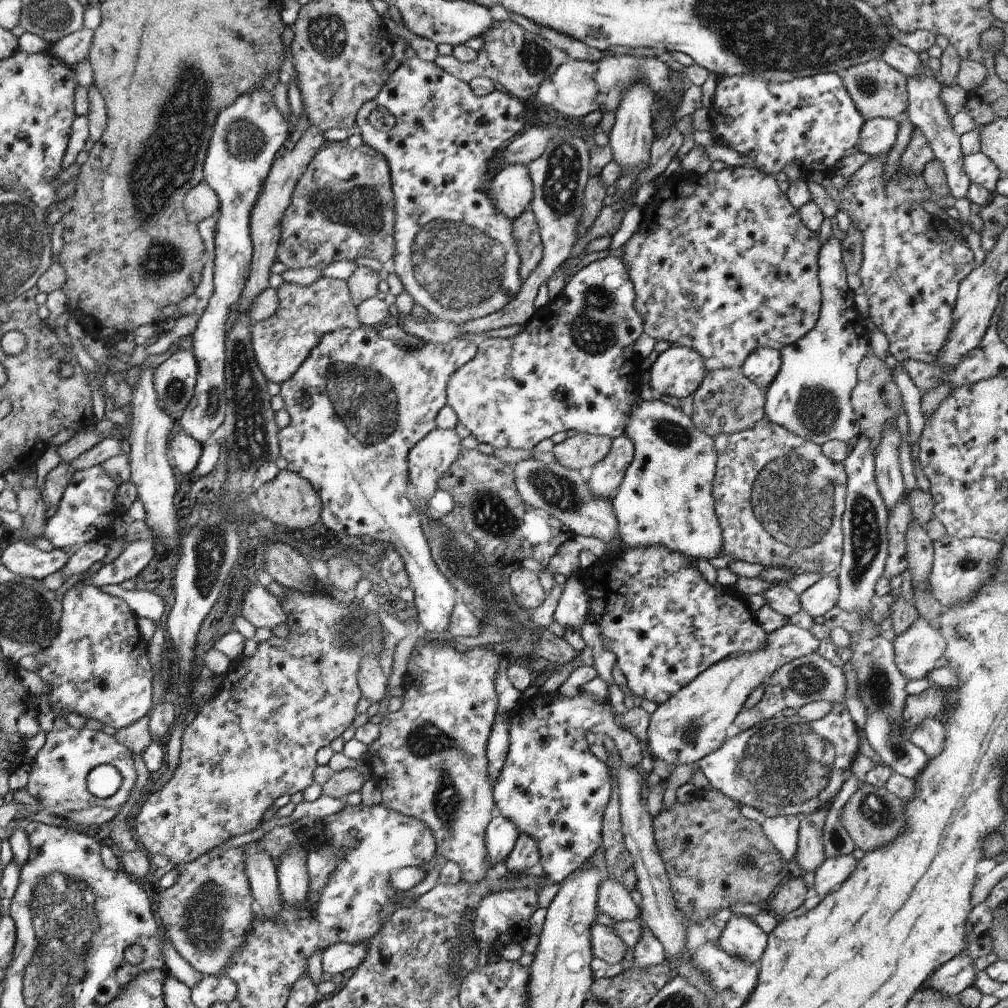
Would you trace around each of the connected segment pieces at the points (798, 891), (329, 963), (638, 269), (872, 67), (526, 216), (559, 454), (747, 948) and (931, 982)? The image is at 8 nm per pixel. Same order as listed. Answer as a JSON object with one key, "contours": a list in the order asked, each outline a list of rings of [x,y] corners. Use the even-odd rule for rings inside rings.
{"contours":[[[[792,876],[792,879],[778,888],[777,896],[774,895],[771,902],[766,905],[780,921],[786,918],[792,910],[800,908],[808,896],[809,890],[805,880],[802,877]]],[[[342,941],[326,947],[321,961],[323,971],[335,975],[360,966],[367,956],[368,946]]],[[[726,167],[720,171],[710,169],[703,175],[691,175],[690,180],[666,181],[666,194],[663,186],[657,189],[655,195],[662,196],[660,202],[656,200],[656,224],[658,228],[650,232],[646,226],[636,229],[624,245],[621,259],[628,268],[630,280],[636,289],[636,309],[642,315],[647,336],[654,340],[665,340],[672,347],[688,347],[698,352],[703,358],[708,371],[718,369],[740,369],[745,360],[760,347],[770,347],[782,350],[789,344],[794,344],[807,332],[810,332],[821,311],[821,286],[819,283],[819,252],[821,249],[820,232],[811,231],[802,222],[799,210],[789,202],[786,193],[778,187],[774,176],[767,175],[752,167]]],[[[881,58],[848,67],[843,70],[841,77],[855,107],[866,121],[878,117],[894,119],[908,108],[907,76]]],[[[533,211],[524,212],[513,220],[513,239],[520,253],[520,275],[524,282],[540,266],[544,258],[544,244],[541,240],[540,225]]],[[[579,433],[555,444],[555,460],[562,466],[579,471],[580,468],[596,468],[596,464],[610,452],[613,439],[608,435]]],[[[732,915],[718,938],[719,945],[731,955],[758,964],[767,947],[768,935],[750,917]]],[[[956,956],[946,964],[939,966],[927,978],[923,988],[932,988],[942,995],[958,996],[966,987],[972,986],[977,970],[974,961],[964,956]]]]}

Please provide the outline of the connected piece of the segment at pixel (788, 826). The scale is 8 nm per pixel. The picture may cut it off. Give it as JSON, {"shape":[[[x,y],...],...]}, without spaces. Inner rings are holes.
{"shape":[[[741,805],[741,813],[748,819],[760,823],[770,842],[780,851],[784,860],[795,859],[799,847],[799,824],[796,815],[769,817],[748,805]]]}

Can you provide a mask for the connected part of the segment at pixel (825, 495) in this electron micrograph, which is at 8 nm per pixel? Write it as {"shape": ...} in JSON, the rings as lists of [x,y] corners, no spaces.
{"shape":[[[767,418],[750,430],[729,435],[720,433],[714,440],[717,465],[713,497],[723,530],[721,555],[731,554],[736,561],[760,563],[765,567],[786,567],[796,575],[810,571],[824,576],[835,574],[843,555],[842,521],[847,495],[843,463],[826,458],[820,445],[805,441]]]}

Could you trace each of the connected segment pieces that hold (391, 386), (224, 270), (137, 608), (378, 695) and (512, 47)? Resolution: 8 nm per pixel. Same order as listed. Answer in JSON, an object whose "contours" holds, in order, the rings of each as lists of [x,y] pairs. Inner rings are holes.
{"contours":[[[[358,327],[357,329],[341,328],[324,335],[316,347],[310,351],[308,358],[301,364],[300,368],[294,372],[292,378],[281,384],[280,396],[285,404],[285,409],[290,417],[290,424],[283,429],[279,429],[279,449],[281,455],[288,462],[287,469],[295,471],[300,476],[305,477],[313,484],[313,487],[320,493],[324,510],[322,511],[322,522],[334,532],[344,532],[350,536],[370,536],[378,542],[392,545],[398,554],[401,554],[405,564],[405,571],[409,578],[409,588],[414,591],[416,610],[418,610],[418,622],[422,623],[424,628],[431,634],[437,636],[447,635],[449,630],[449,618],[452,615],[454,605],[459,599],[459,594],[449,580],[442,574],[441,569],[437,567],[432,548],[427,540],[426,532],[422,524],[418,508],[412,505],[412,502],[406,495],[409,480],[409,455],[413,448],[425,438],[426,435],[434,432],[437,428],[435,418],[437,414],[448,404],[448,382],[450,375],[456,372],[458,368],[464,367],[469,360],[474,358],[477,352],[477,346],[462,337],[450,339],[446,344],[424,343],[420,341],[420,346],[410,347],[402,341],[393,342],[390,339],[380,337],[373,328]]],[[[265,88],[254,89],[240,95],[236,101],[218,113],[213,136],[203,164],[203,181],[219,198],[218,221],[214,238],[214,290],[209,305],[197,322],[192,352],[196,354],[200,370],[197,372],[196,394],[180,417],[183,431],[202,441],[210,438],[214,430],[225,422],[224,410],[228,410],[228,396],[224,394],[224,336],[226,320],[230,318],[232,304],[237,304],[251,271],[252,243],[250,242],[251,218],[256,198],[261,196],[262,184],[270,172],[276,152],[288,138],[288,122],[274,104],[272,92]]],[[[106,585],[102,589],[104,592],[123,598],[136,616],[156,621],[157,628],[160,628],[160,618],[164,614],[164,601],[156,592],[147,589],[127,591],[118,585]]],[[[368,654],[359,672],[362,696],[371,704],[380,702],[387,692],[387,675],[382,671],[374,654]]],[[[513,20],[496,21],[481,37],[484,45],[474,62],[463,63],[453,55],[436,57],[435,63],[448,74],[469,83],[476,77],[490,77],[496,84],[500,84],[510,95],[520,100],[532,101],[541,88],[541,84],[552,76],[557,68],[570,57],[562,50],[554,47],[541,35],[524,30]]]]}

